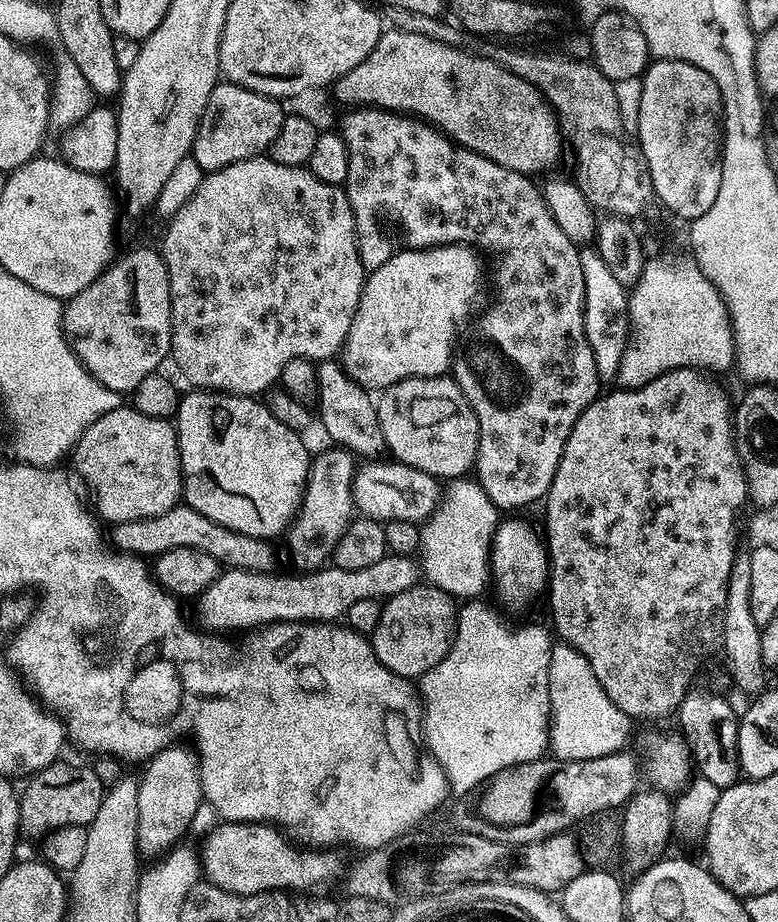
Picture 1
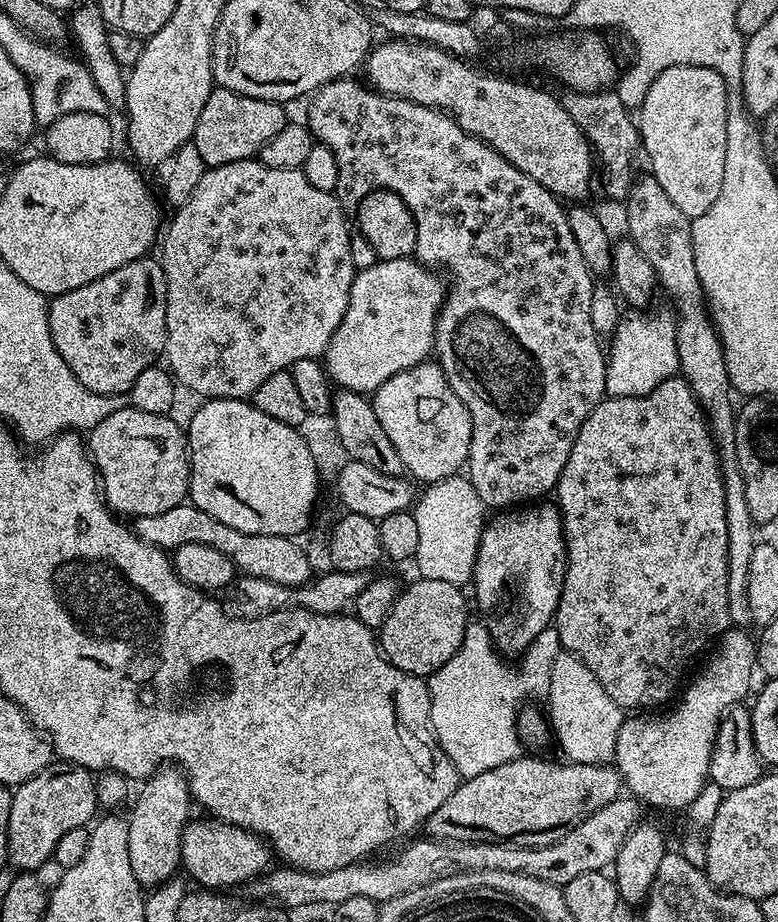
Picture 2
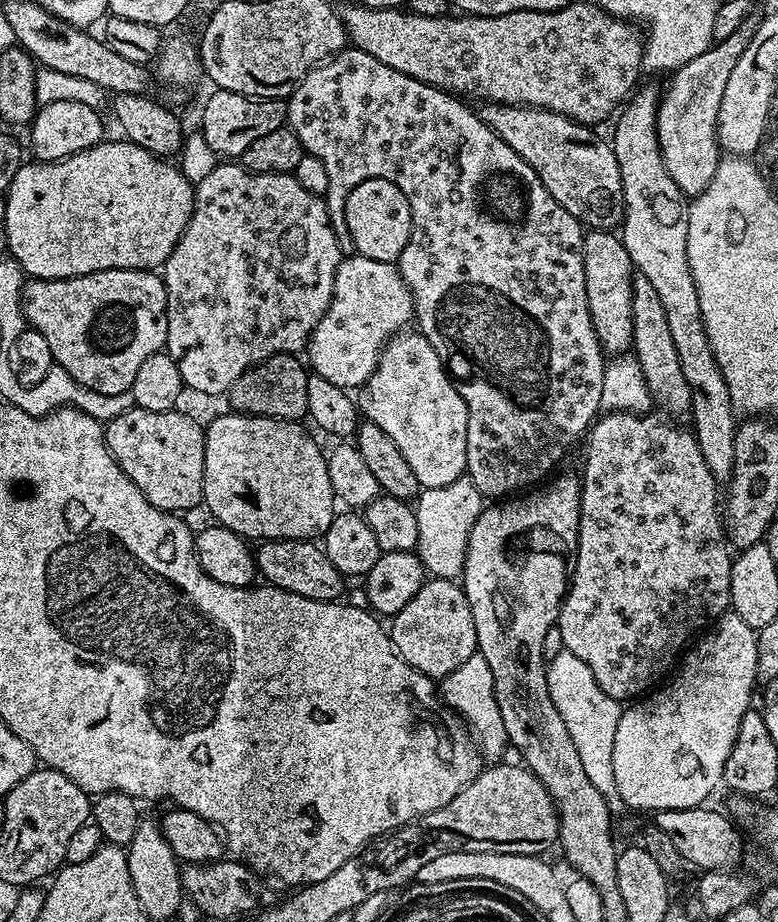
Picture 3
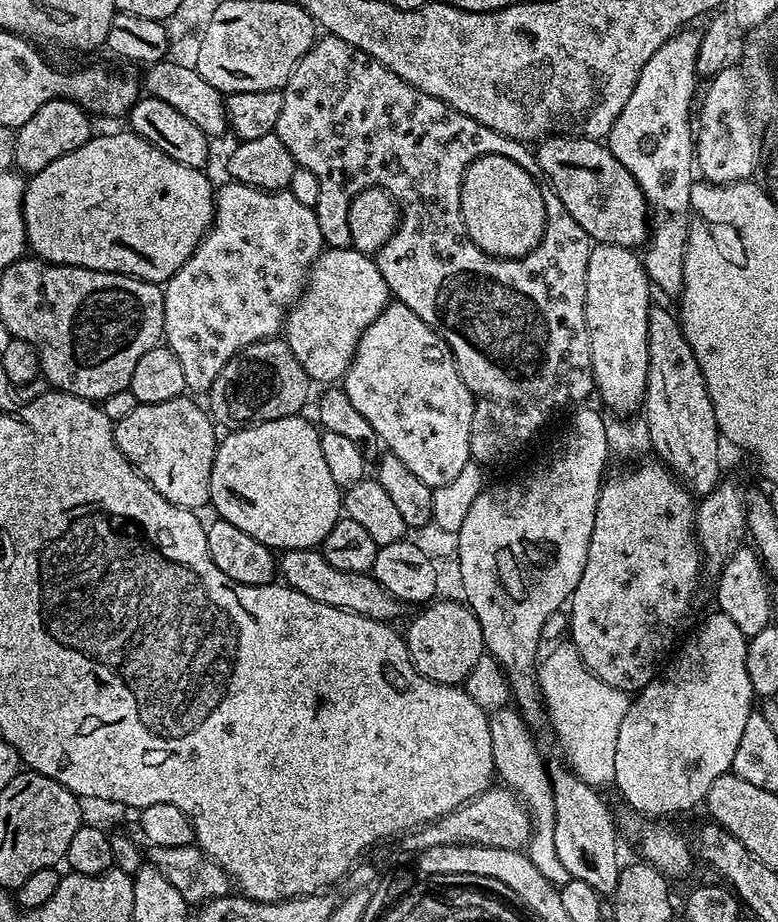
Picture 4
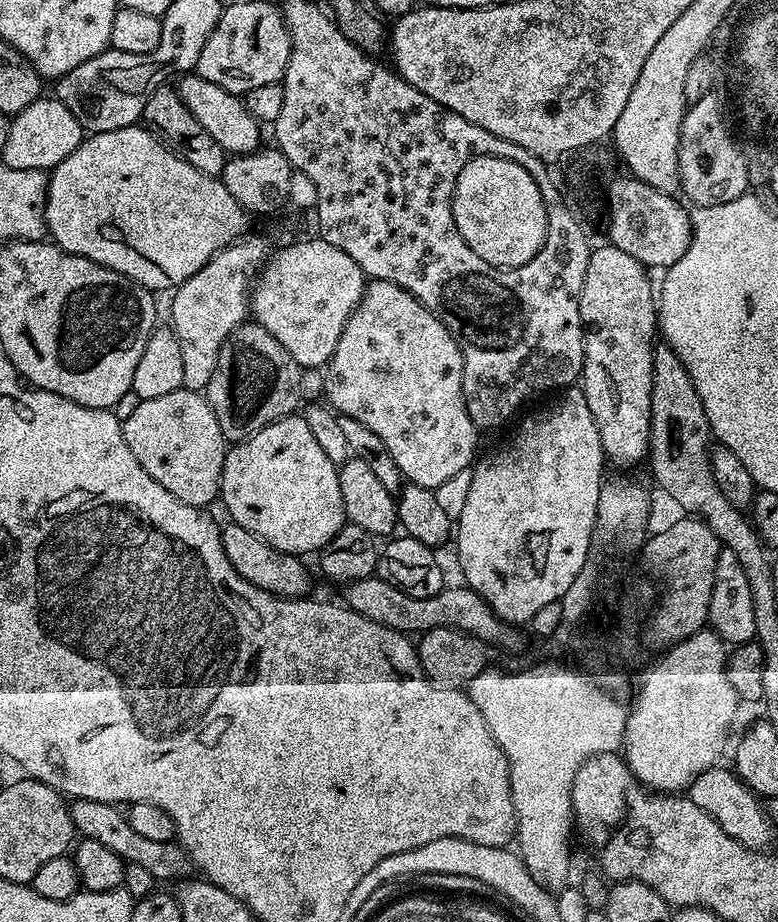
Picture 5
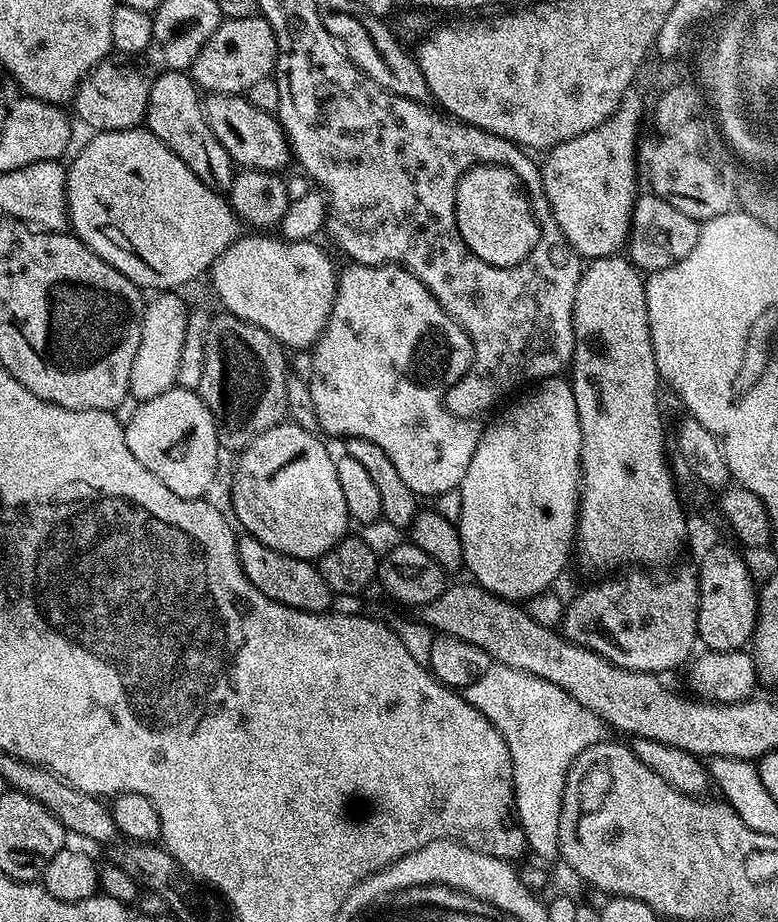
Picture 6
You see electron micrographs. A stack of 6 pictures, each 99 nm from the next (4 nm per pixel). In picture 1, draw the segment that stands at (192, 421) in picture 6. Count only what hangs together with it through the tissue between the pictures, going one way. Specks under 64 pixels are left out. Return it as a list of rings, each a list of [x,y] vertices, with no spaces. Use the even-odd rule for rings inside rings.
[[[131,406],[110,410],[84,431],[70,453],[71,460],[77,474],[88,483],[88,488],[92,491],[92,500],[96,503],[95,515],[101,521],[108,520],[109,525],[154,518],[158,514],[166,514],[166,510],[181,503],[180,447],[175,427],[168,420],[150,418]]]

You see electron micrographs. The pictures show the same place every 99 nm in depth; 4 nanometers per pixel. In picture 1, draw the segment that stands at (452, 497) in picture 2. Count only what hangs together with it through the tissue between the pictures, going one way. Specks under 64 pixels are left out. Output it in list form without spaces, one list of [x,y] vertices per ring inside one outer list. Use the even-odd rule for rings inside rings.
[[[475,479],[451,481],[436,511],[422,524],[418,560],[427,583],[453,598],[483,597],[484,587],[490,584],[492,538],[501,520],[496,504]]]

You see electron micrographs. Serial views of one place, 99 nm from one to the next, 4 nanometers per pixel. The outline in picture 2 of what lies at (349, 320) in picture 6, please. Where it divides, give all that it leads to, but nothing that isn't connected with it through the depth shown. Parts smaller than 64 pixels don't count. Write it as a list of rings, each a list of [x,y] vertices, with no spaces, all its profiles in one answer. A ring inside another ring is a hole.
[[[425,362],[402,369],[394,378],[382,382],[371,402],[409,477],[417,476],[423,482],[445,480],[467,465],[472,437],[470,414],[462,398],[454,394],[439,363]]]

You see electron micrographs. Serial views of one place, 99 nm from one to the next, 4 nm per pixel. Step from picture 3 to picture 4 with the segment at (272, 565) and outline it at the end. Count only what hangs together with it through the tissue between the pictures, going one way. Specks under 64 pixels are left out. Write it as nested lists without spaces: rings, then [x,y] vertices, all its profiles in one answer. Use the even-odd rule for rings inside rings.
[[[289,548],[279,557],[278,572],[283,583],[289,588],[297,588],[306,598],[314,598],[314,602],[329,604],[354,614],[362,614],[366,618],[395,621],[395,616],[402,609],[401,601],[391,596],[377,580],[367,572],[351,572],[338,570],[326,562],[323,551],[310,548]]]

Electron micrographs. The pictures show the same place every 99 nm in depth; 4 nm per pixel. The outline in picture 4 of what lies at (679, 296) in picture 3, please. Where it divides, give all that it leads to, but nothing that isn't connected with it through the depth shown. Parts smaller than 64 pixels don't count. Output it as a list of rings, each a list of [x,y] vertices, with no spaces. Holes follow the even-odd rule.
[[[690,58],[690,66],[684,68],[680,70],[678,66],[676,74],[640,72],[638,82],[634,82],[634,94],[630,94],[626,106],[622,106],[622,114],[614,118],[614,126],[606,137],[614,158],[630,170],[634,182],[638,182],[642,194],[648,199],[650,235],[642,252],[644,269],[648,272],[649,281],[672,298],[679,297],[684,288],[684,255],[693,217],[690,202],[694,183],[692,99],[698,96],[698,65]]]

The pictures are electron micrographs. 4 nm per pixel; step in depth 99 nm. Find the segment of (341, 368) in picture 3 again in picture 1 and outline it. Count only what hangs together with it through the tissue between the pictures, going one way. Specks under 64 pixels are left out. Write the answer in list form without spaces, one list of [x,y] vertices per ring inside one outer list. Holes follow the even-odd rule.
[[[440,244],[436,248],[405,247],[403,251],[397,251],[385,264],[371,269],[367,273],[364,281],[364,292],[360,295],[358,310],[354,314],[354,322],[350,326],[348,341],[344,343],[342,349],[344,368],[362,387],[369,390],[383,390],[394,386],[398,382],[408,380],[412,376],[445,375],[454,364],[454,351],[452,352],[452,347],[456,344],[456,327],[467,318],[468,311],[472,308],[472,299],[475,298],[476,291],[480,288],[480,260],[476,257],[477,249],[475,247],[466,244]]]

